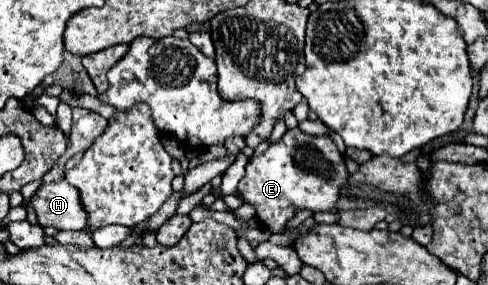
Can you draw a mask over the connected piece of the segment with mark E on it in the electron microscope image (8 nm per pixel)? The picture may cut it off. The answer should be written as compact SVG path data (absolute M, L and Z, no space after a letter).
M293 129L293 131L287 131L281 137L281 141L277 141L275 145L269 145L269 149L261 157L255 157L247 163L247 173L239 181L237 195L257 209L255 217L265 231L285 233L287 223L303 209L309 209L313 213L333 211L337 205L337 199L341 197L341 187L347 181L349 181L349 171L345 167L345 157L337 151L337 147L329 135L319 135L319 137L315 135L313 137L313 135L301 133L299 129Z

